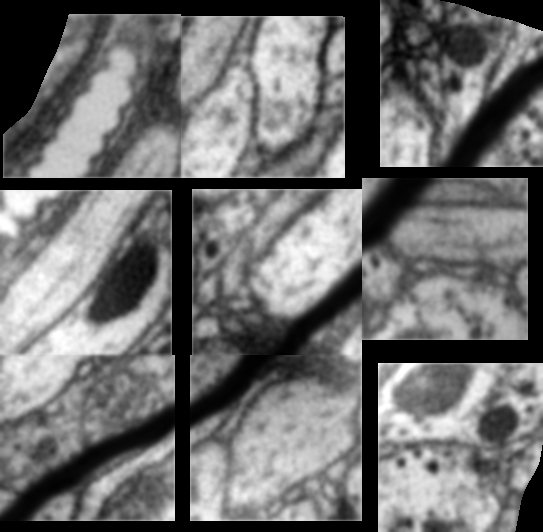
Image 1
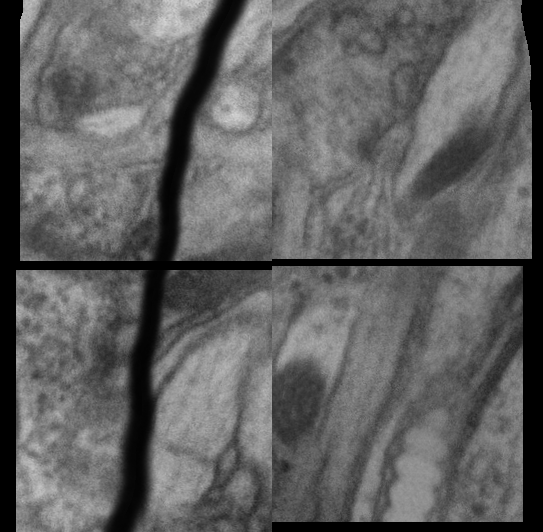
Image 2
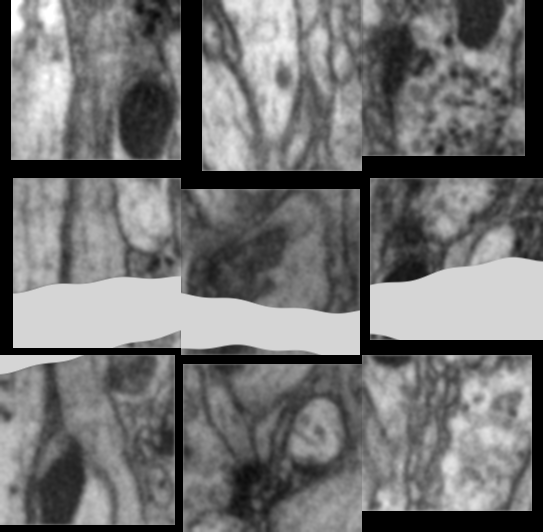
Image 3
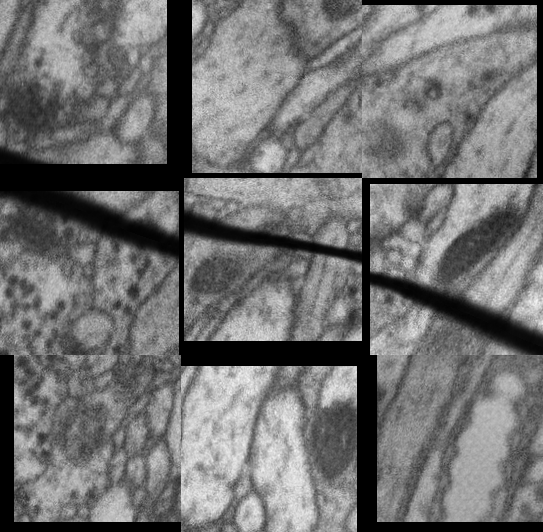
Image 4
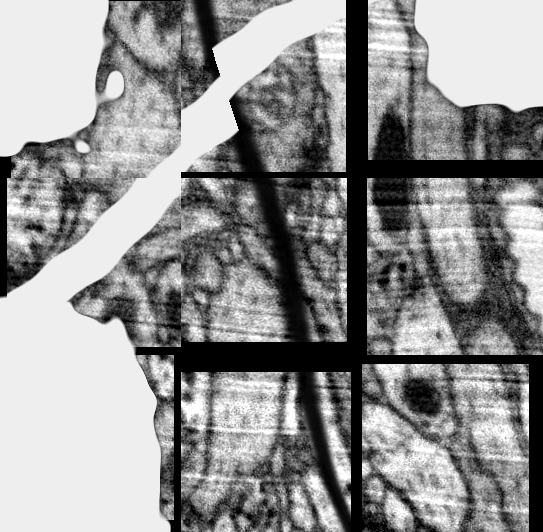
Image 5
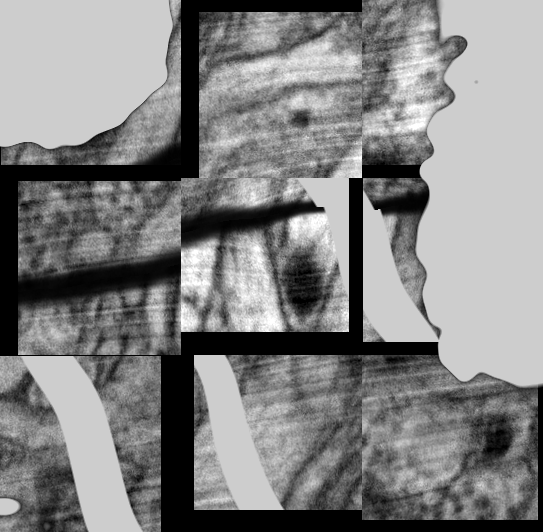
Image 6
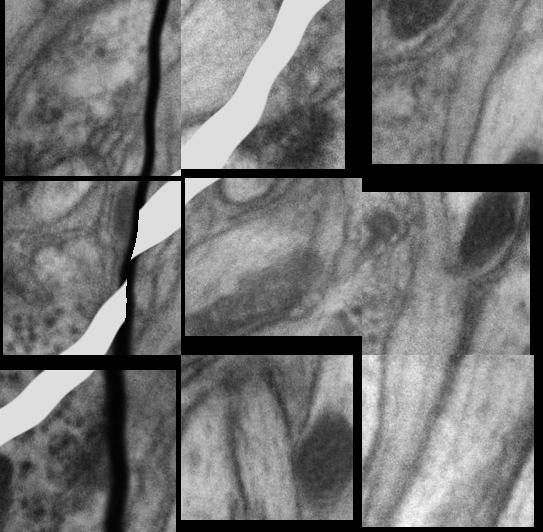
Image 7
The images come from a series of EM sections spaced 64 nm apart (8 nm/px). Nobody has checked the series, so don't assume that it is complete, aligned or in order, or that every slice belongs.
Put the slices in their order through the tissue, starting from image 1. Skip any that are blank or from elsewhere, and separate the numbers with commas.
1, 5, 6, 4, 2, 7, 3

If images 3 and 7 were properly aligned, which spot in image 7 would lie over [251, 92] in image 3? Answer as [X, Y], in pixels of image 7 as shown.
[228, 458]

